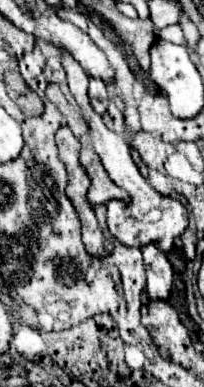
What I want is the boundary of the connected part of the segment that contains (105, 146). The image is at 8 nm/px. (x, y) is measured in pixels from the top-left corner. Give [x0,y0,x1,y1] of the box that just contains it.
[57,49,187,253]

